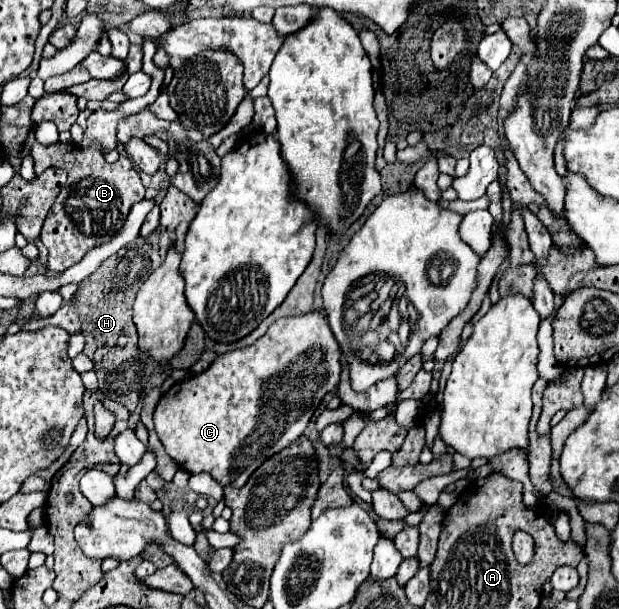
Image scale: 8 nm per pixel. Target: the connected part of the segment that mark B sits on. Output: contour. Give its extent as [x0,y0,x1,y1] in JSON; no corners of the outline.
[31,142,145,272]

